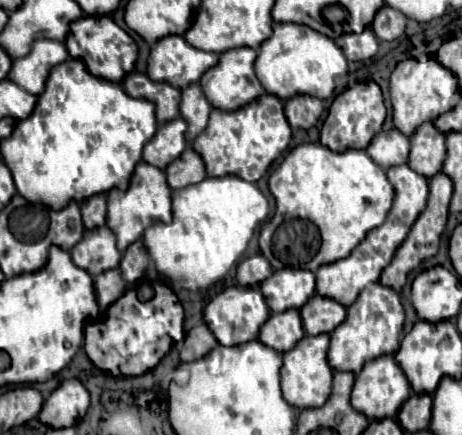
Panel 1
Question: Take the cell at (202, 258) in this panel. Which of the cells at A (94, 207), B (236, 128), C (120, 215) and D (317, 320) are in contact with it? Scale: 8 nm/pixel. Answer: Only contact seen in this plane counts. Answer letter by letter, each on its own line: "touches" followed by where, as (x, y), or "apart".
A: apart
B: touches (234, 175)
C: touches (162, 223)
D: apart

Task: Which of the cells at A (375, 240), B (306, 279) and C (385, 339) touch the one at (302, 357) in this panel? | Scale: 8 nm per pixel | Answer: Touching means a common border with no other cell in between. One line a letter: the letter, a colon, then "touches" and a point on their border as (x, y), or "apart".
A: apart
B: apart
C: touches (326, 354)

